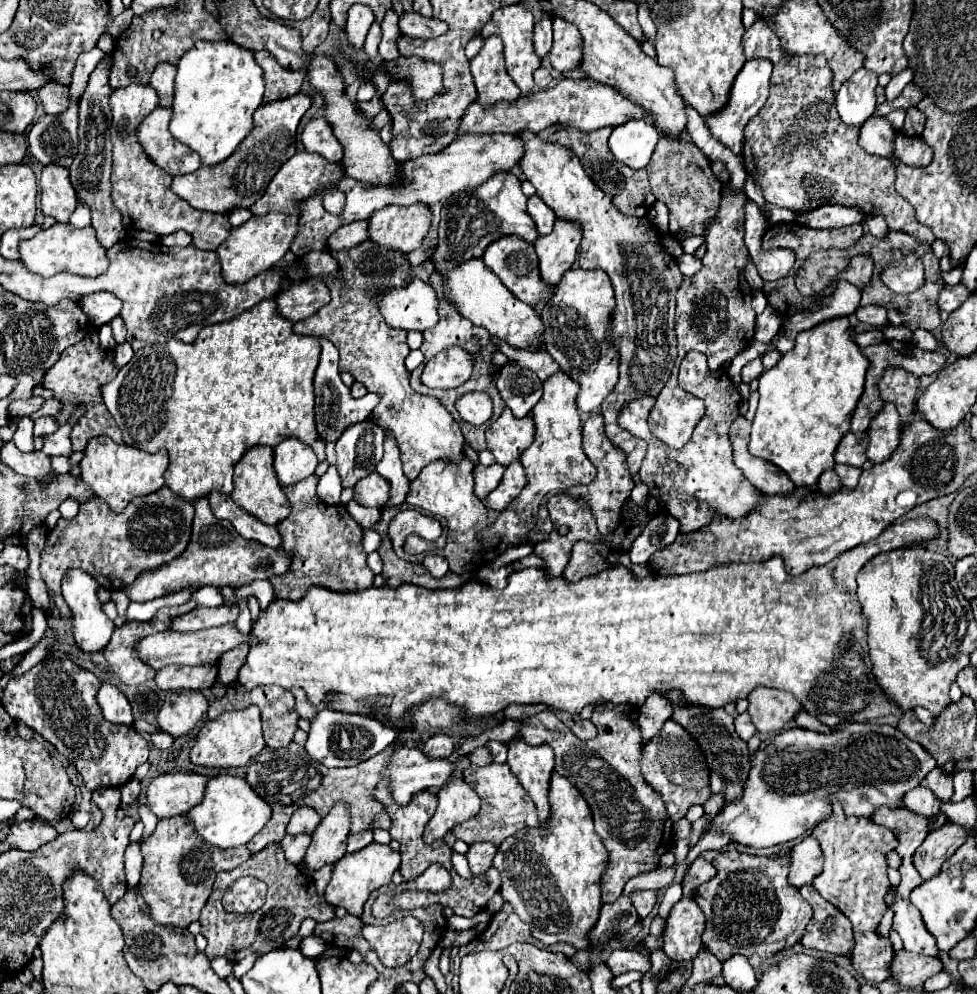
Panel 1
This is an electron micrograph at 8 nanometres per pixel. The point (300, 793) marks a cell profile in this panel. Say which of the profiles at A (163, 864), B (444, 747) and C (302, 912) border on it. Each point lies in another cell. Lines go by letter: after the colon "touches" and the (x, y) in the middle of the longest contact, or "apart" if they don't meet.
A: touches (249, 849)
B: touches (431, 756)
C: touches (265, 846)

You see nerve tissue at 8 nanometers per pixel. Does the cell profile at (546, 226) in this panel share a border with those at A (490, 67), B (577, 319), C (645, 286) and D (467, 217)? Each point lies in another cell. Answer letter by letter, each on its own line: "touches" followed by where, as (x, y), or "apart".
A: apart
B: apart
C: touches (547, 205)
D: touches (531, 217)

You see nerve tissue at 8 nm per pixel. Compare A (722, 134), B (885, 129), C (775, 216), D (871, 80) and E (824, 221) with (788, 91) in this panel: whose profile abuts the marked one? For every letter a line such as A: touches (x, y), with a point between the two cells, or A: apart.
A: touches (765, 100)
B: touches (869, 152)
C: touches (782, 207)
D: touches (836, 107)
E: touches (836, 203)

